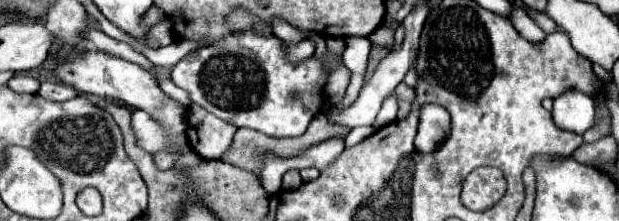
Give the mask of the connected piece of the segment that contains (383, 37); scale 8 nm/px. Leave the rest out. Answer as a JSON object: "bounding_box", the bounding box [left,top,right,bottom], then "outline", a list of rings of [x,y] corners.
{"bounding_box":[369,29,393,47],"outline":[[[377,29],[371,37],[369,37],[371,43],[377,43],[377,45],[385,45],[385,47],[391,47],[393,45],[393,31],[389,29]]]}

